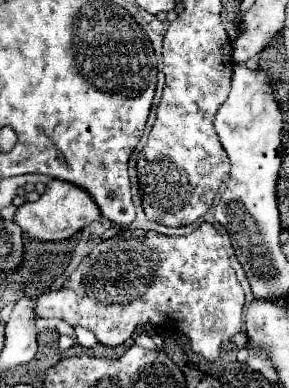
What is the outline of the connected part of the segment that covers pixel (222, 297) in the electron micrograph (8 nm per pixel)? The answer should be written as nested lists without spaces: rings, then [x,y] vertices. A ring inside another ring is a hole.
[[[201,223],[189,235],[167,237],[155,231],[123,229],[115,237],[99,243],[73,271],[59,291],[43,293],[37,297],[37,317],[57,317],[71,327],[83,325],[95,333],[97,341],[105,347],[117,347],[125,343],[135,327],[153,323],[159,327],[177,329],[189,325],[189,339],[195,353],[213,361],[219,355],[219,347],[225,339],[237,335],[243,327],[243,289],[235,277],[235,269],[223,249],[221,235],[211,223]]]

